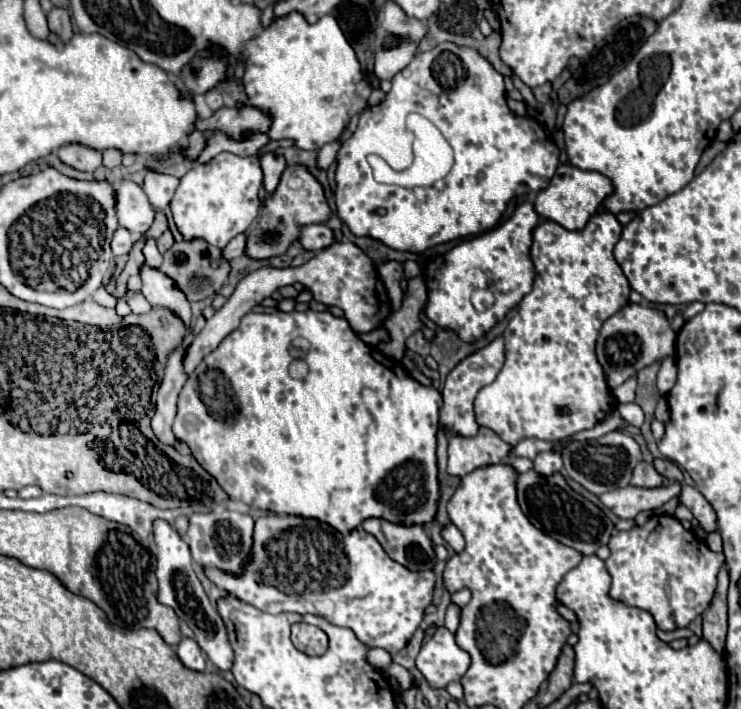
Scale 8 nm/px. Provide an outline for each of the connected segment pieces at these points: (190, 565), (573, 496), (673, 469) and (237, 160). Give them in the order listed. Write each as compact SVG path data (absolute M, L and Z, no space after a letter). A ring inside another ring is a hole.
M154 520L154 540L158 546L156 558L158 558L158 566L156 566L156 578L158 578L158 600L166 606L170 606L192 630L194 630L194 640L198 642L198 646L206 652L208 660L220 668L220 670L230 670L232 668L232 660L234 660L234 652L232 646L228 642L226 636L226 626L220 618L220 614L216 612L216 608L210 604L198 576L196 576L196 568L194 562L190 558L190 548L188 544L182 540L182 536L178 534L178 530L168 524L166 520Z
M534 470L518 474L516 478L516 490L518 490L518 504L522 512L528 516L528 520L550 538L558 540L564 546L570 546L578 550L580 554L596 554L596 550L604 544L608 544L610 534L614 530L614 524L602 514L602 510L594 504L590 504L586 498L576 494L564 480L562 474L542 476Z
M654 460L654 466L656 466L656 470L664 476L664 478L668 478L668 480L676 480L676 482L682 482L682 472L680 472L680 468L672 462L672 460Z
M220 152L206 164L196 164L182 180L170 202L174 222L186 240L204 238L212 246L226 246L230 238L246 232L260 212L258 190L262 186L260 160Z

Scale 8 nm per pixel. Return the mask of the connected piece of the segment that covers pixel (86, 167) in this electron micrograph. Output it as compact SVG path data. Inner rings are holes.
M80 144L62 146L62 148L58 148L56 154L66 166L76 168L80 172L94 172L102 164L102 152L80 146Z

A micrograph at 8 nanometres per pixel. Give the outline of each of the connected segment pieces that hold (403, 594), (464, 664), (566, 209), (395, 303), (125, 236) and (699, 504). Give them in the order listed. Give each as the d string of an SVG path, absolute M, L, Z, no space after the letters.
M278 514L256 518L254 552L250 552L250 556L246 558L246 568L238 576L222 572L218 568L202 568L202 572L220 590L226 590L228 594L260 608L262 612L268 614L310 612L322 616L334 626L350 628L362 644L384 648L392 656L406 646L414 630L420 626L426 606L432 604L434 582L436 582L432 570L412 572L402 564L394 562L384 552L380 542L362 528L356 528L348 536L342 536L338 530L320 520L302 518L302 516L278 516Z
M442 626L422 646L416 666L432 688L446 688L448 682L464 676L470 666L470 656L456 644L454 634Z
M562 164L550 180L550 186L538 192L534 200L534 210L544 220L554 220L566 230L582 230L590 216L600 208L602 200L612 194L612 184L600 172L584 172L576 166Z
M386 262L378 268L378 274L386 286L386 292L390 296L390 302L392 302L392 308L398 310L400 308L400 302L402 302L402 288L400 288L400 280L402 280L402 264L398 262Z
M116 228L114 230L114 236L112 236L112 242L110 242L110 248L112 248L112 254L114 256L122 256L122 254L128 254L130 248L132 248L134 240L132 240L132 234L126 230L126 228Z
M682 484L680 502L694 514L694 518L700 522L700 526L702 526L706 532L716 532L716 530L718 530L714 508L708 504L708 500L706 500L696 488Z

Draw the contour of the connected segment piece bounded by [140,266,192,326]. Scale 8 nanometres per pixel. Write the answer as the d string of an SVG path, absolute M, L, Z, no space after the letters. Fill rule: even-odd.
M142 266L140 270L142 276L142 294L146 296L146 300L152 306L162 306L162 308L170 308L172 312L176 312L186 326L190 324L190 304L186 300L186 296L174 288L174 282L164 276L160 270L150 268L150 266Z

